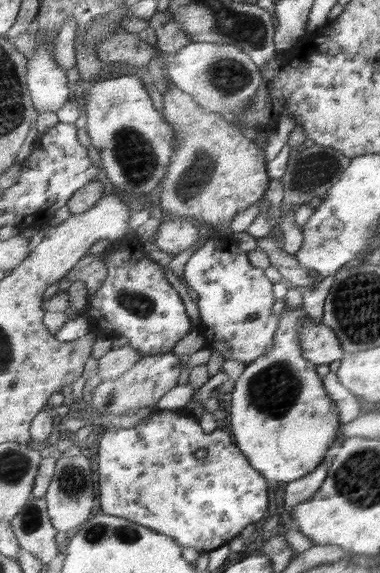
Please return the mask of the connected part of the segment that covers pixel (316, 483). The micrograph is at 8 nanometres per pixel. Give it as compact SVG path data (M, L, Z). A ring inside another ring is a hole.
M334 451L328 454L316 471L312 471L306 478L300 479L296 482L290 482L287 489L288 493L285 494L285 503L287 511L293 516L294 509L302 503L306 503L316 495L316 493L324 486L328 478L328 471L334 463L337 452Z

